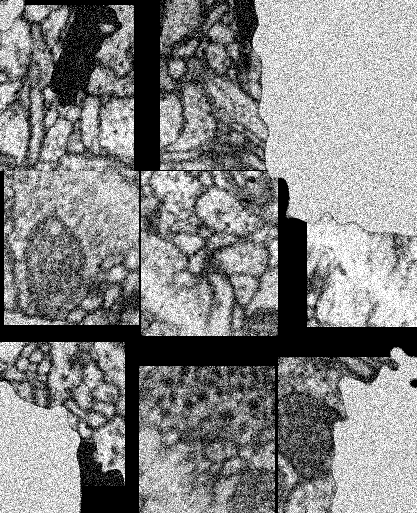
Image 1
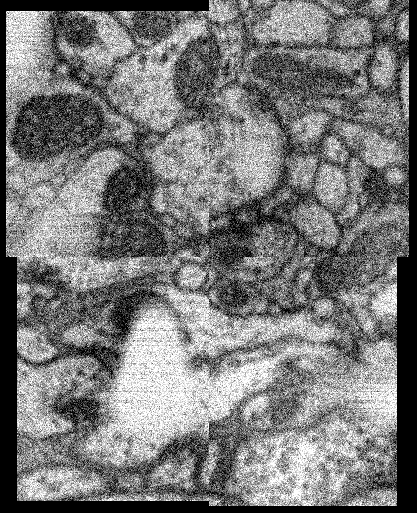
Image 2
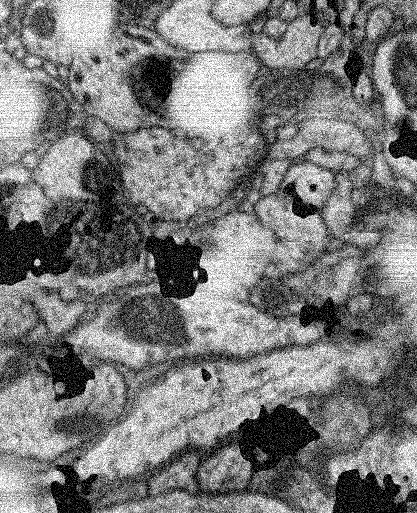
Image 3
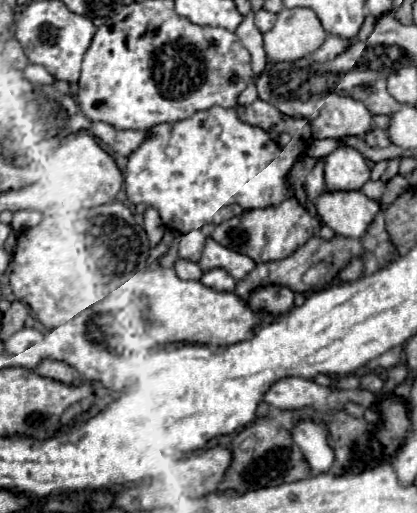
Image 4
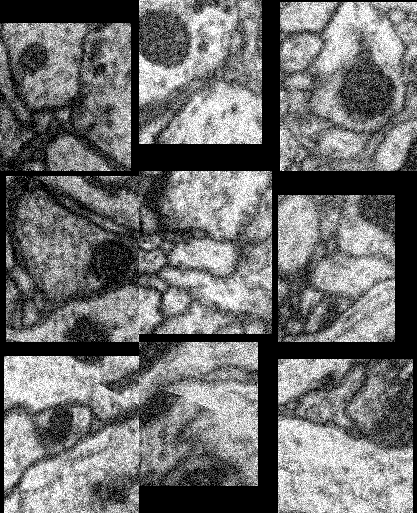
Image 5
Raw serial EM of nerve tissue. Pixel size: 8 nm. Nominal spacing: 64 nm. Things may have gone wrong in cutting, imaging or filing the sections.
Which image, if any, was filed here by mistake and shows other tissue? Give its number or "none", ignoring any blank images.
1

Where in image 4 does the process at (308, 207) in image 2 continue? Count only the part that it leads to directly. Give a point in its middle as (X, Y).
(349, 213)

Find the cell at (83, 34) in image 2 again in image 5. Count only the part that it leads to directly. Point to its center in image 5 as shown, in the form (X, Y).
(45, 45)

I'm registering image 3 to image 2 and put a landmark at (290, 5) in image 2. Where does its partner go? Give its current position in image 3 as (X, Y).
(297, 27)

